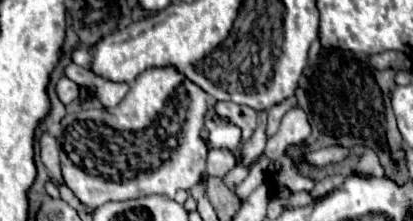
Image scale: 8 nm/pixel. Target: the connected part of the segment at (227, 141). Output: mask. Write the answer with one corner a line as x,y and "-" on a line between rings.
213,116
215,120
215,132
207,134
207,148
209,150
225,150
231,154
239,154
243,150
243,142
241,142
241,128
237,128
235,124
229,124
229,120
221,120
219,116

